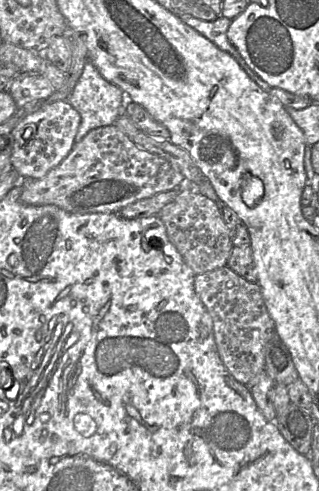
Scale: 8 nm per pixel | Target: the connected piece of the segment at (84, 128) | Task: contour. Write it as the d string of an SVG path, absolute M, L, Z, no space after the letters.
M88 60L67 101L80 115L80 126L75 137L75 143L78 143L91 130L113 125L124 113L128 100L125 93L105 80Z

